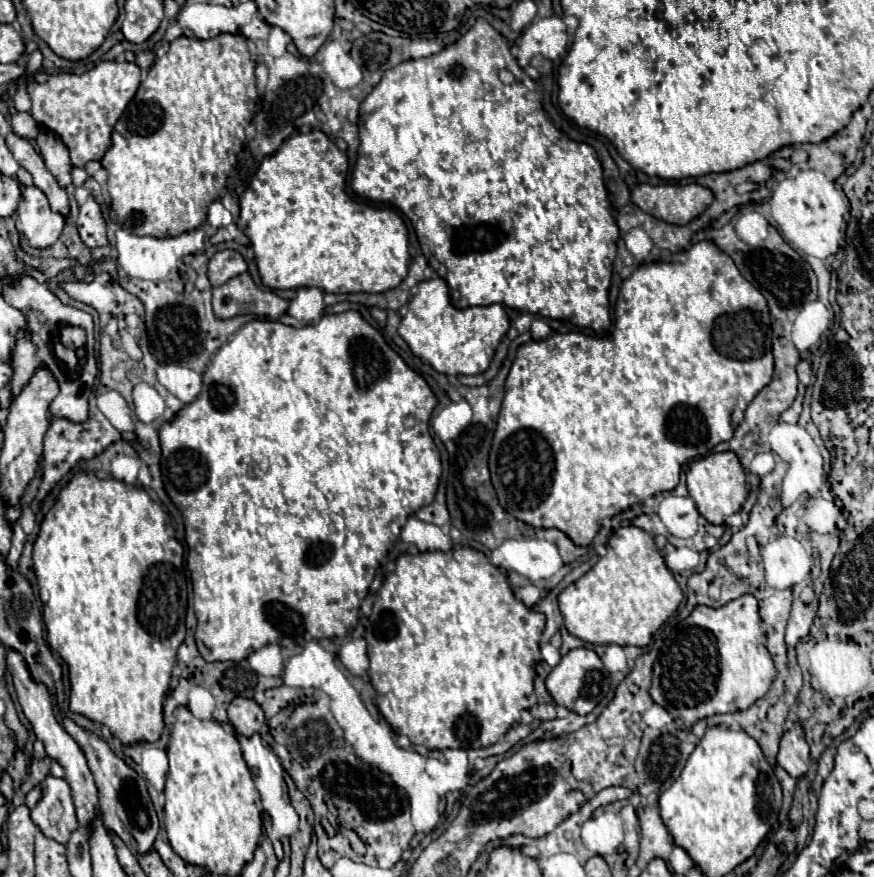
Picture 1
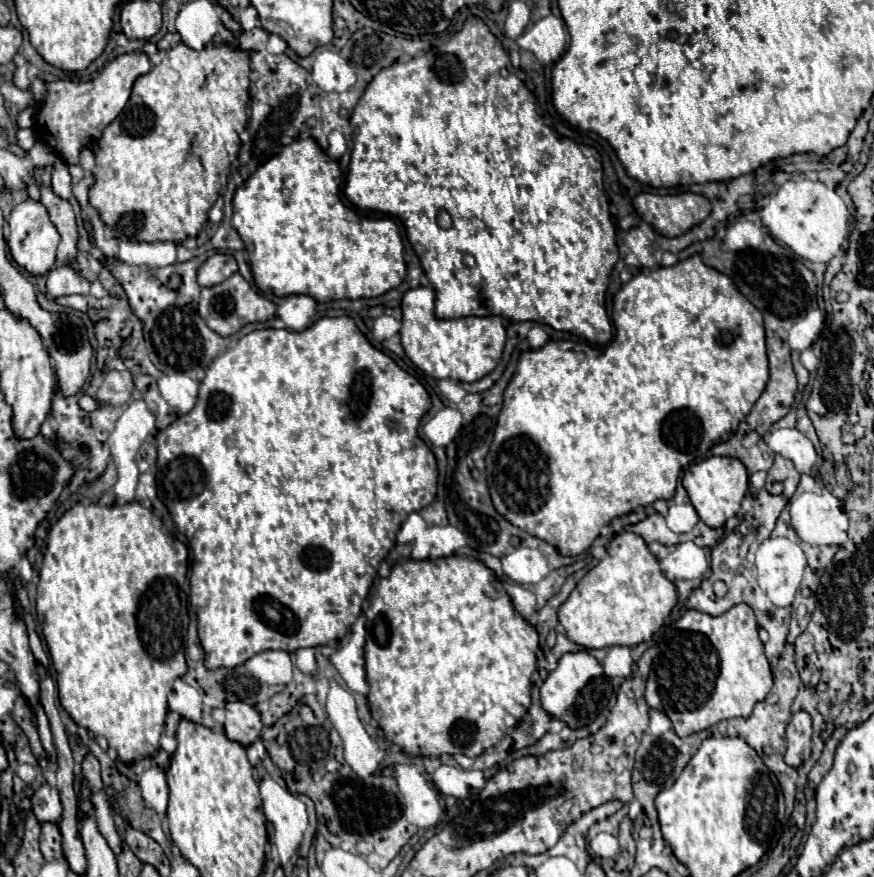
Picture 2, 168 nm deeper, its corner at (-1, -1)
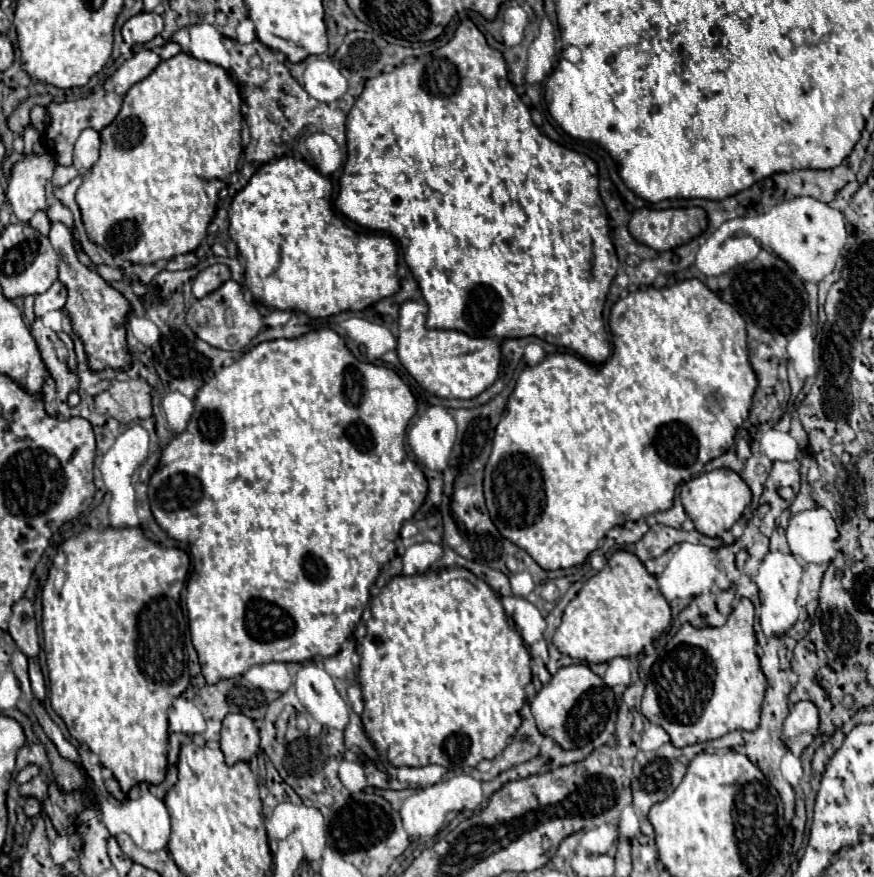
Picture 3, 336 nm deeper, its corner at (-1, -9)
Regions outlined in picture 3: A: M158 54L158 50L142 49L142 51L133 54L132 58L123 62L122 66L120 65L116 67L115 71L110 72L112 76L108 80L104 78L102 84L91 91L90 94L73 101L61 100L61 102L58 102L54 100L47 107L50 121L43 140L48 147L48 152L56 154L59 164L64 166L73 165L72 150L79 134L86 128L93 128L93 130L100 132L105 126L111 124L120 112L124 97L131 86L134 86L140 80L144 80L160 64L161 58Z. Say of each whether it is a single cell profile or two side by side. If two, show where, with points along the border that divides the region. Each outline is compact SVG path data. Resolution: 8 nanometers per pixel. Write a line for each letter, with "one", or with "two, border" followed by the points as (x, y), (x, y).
A: one

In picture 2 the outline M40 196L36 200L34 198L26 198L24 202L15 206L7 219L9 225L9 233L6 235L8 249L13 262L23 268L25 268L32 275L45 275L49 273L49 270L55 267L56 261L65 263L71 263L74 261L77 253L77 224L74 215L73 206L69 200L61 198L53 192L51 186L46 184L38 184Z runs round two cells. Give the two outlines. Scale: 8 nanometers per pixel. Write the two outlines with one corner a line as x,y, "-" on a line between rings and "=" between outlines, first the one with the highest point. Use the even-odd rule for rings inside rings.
38,184
37,188
39,188
40,192
39,200
45,205
52,224
56,226
59,232
57,261
70,264
75,260
76,243
79,238
73,206
69,200
54,193
51,186
=
26,198
15,206
7,219
9,233
6,235
8,249
13,262
25,268
32,275
45,275
55,267
59,232
52,224
48,210
42,201

